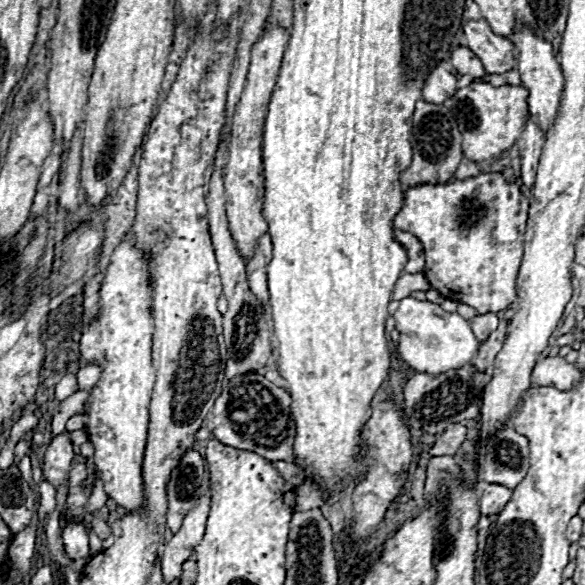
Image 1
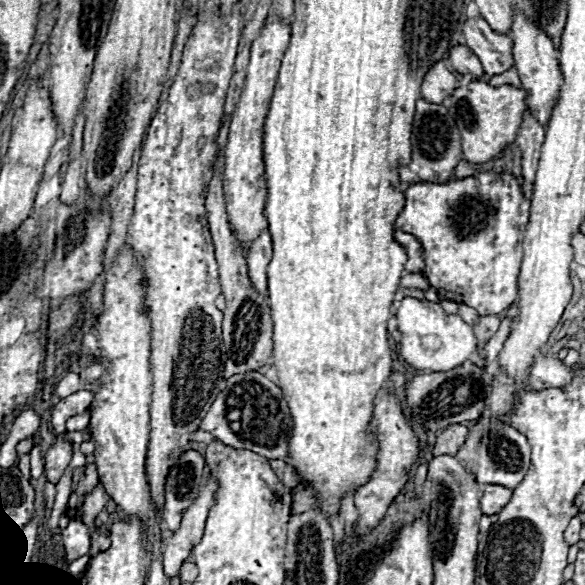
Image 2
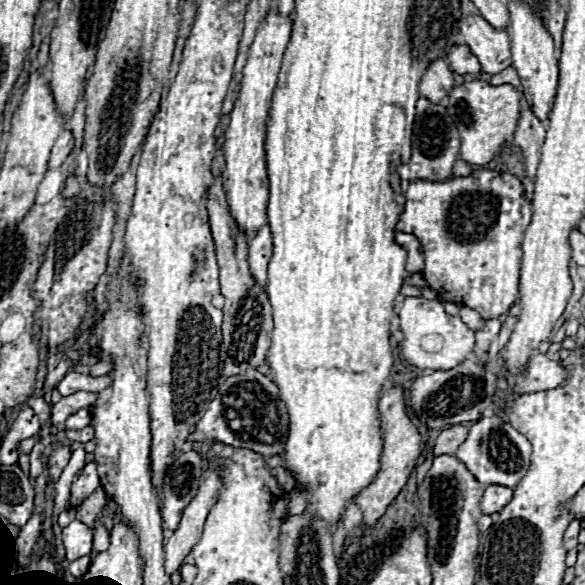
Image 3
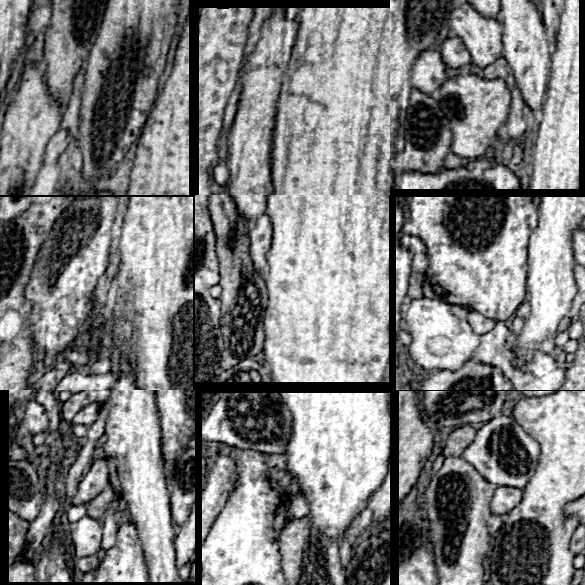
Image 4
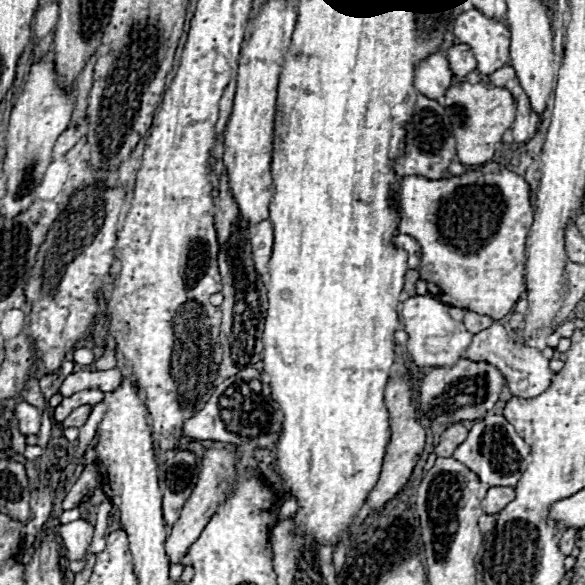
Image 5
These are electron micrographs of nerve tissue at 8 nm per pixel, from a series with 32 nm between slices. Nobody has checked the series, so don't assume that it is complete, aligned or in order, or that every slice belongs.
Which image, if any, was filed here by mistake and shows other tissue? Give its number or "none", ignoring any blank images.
none

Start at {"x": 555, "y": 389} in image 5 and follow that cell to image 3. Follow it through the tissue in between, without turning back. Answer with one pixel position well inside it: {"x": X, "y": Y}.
{"x": 572, "y": 434}

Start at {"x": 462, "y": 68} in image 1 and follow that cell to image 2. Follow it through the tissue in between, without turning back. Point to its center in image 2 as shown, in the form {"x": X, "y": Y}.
{"x": 464, "y": 63}

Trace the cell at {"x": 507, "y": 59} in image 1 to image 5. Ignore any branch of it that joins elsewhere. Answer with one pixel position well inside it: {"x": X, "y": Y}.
{"x": 490, "y": 39}

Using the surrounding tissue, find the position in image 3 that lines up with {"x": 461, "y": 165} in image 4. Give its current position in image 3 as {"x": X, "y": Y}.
{"x": 468, "y": 172}

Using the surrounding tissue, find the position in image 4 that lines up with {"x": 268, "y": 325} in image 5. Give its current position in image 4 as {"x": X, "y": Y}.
{"x": 267, "y": 317}

